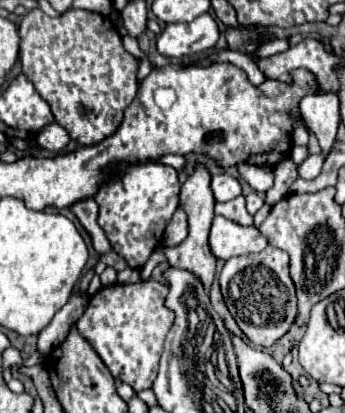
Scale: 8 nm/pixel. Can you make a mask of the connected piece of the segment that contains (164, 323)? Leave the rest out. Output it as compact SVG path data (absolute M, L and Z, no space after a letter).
M153 278L135 284L111 284L91 296L89 306L77 320L77 330L91 342L113 378L129 384L135 392L153 386L163 342L175 320L171 308L165 306L165 298L167 286Z

